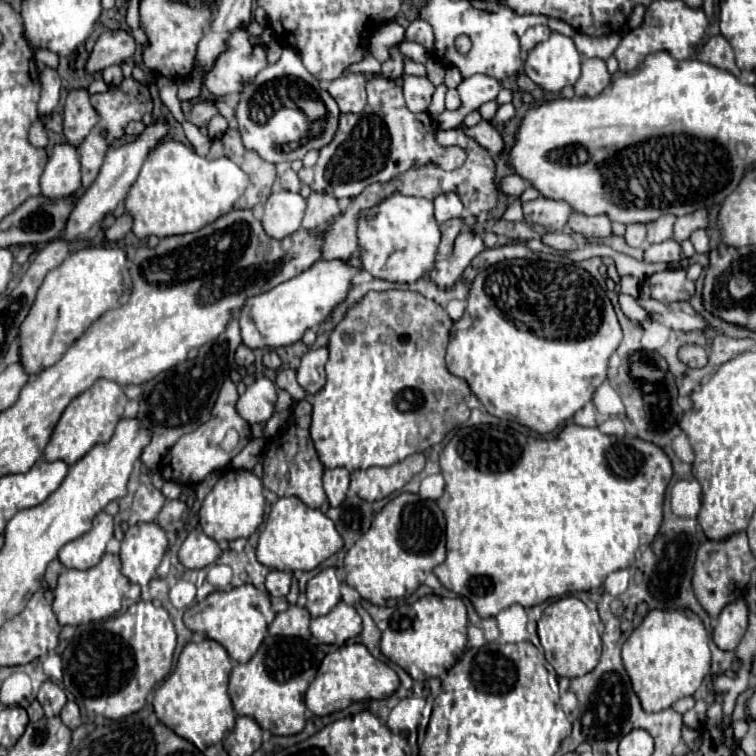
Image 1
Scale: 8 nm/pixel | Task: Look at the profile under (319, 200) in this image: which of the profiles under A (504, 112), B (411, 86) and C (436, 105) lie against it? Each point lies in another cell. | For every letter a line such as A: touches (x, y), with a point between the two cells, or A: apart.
A: apart
B: apart
C: apart

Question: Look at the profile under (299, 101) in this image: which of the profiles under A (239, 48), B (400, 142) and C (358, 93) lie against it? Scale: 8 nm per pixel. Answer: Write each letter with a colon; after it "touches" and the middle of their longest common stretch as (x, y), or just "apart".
A: touches (250, 80)
B: touches (334, 133)
C: touches (332, 99)

